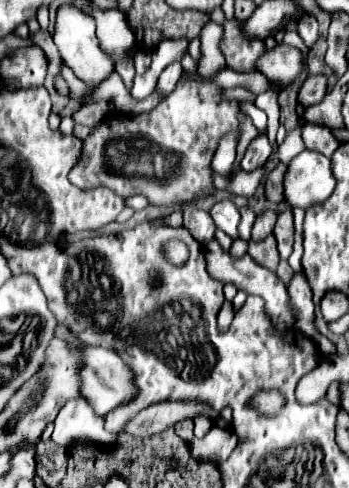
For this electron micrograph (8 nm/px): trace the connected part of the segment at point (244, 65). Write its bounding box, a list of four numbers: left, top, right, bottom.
[220,21,264,71]

